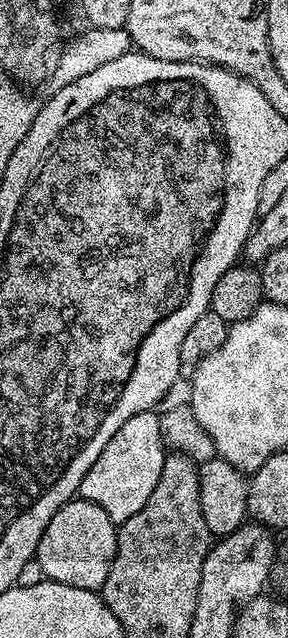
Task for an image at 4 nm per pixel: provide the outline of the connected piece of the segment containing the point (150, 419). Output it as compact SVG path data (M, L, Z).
M150 411L128 417L82 478L79 499L102 506L102 510L106 510L112 523L117 526L134 518L134 514L138 514L138 510L150 502L150 494L154 494L154 486L158 486L158 478L162 478L166 449L164 436L160 433L160 420L156 415L155 411Z

